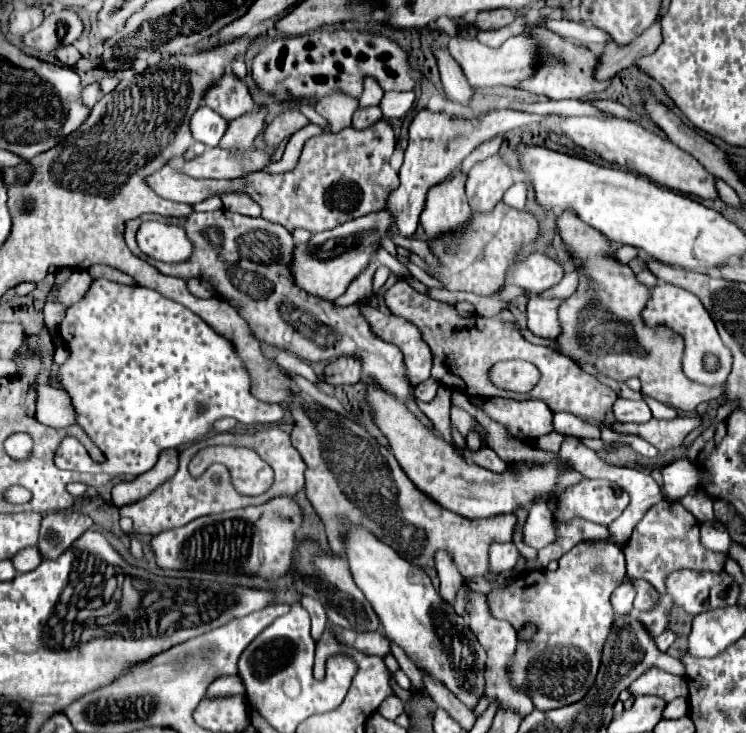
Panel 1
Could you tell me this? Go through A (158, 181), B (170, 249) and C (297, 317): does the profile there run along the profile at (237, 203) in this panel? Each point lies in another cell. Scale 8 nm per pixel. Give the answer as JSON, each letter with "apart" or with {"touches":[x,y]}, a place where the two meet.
{"A":{"touches":[247,195]},"B":"apart","C":{"touches":[240,213]}}

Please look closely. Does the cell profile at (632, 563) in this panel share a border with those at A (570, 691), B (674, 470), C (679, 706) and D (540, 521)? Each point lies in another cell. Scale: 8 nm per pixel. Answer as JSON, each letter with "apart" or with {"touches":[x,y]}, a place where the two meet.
{"A":{"touches":[624,563]},"B":{"touches":[671,500]},"C":"apart","D":"apart"}

